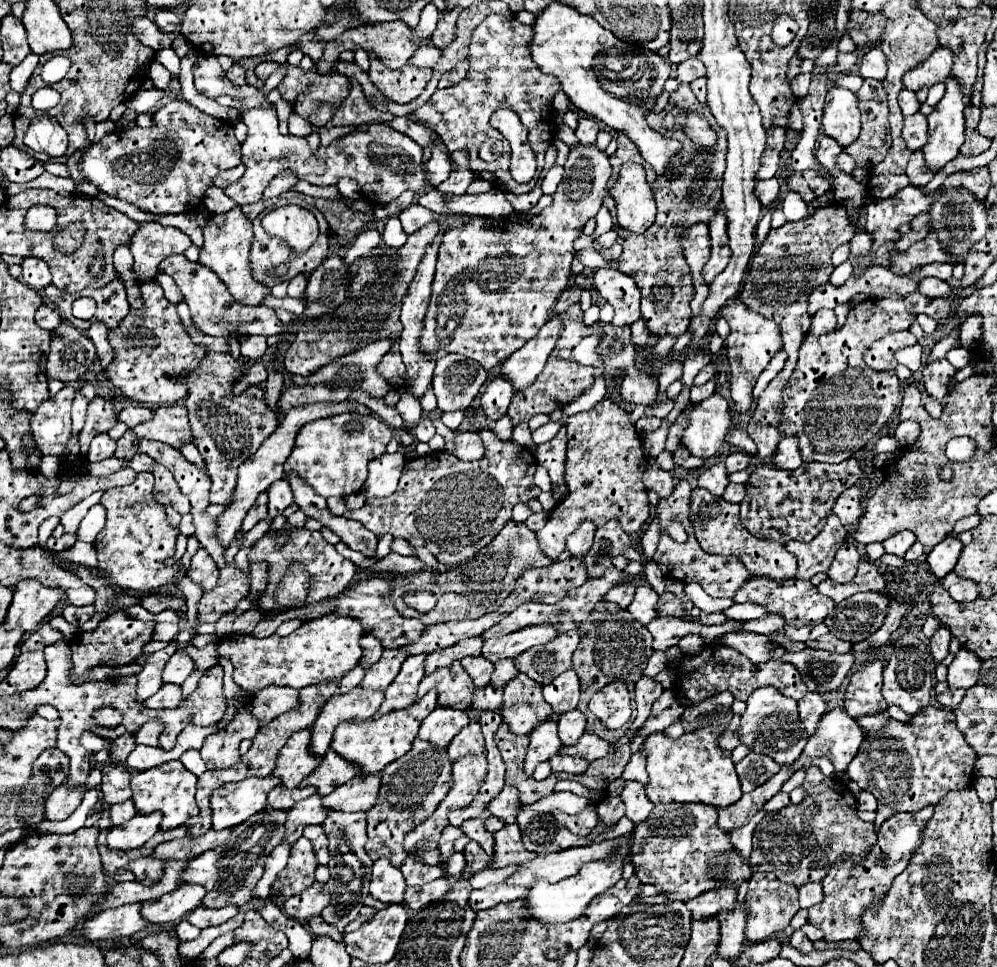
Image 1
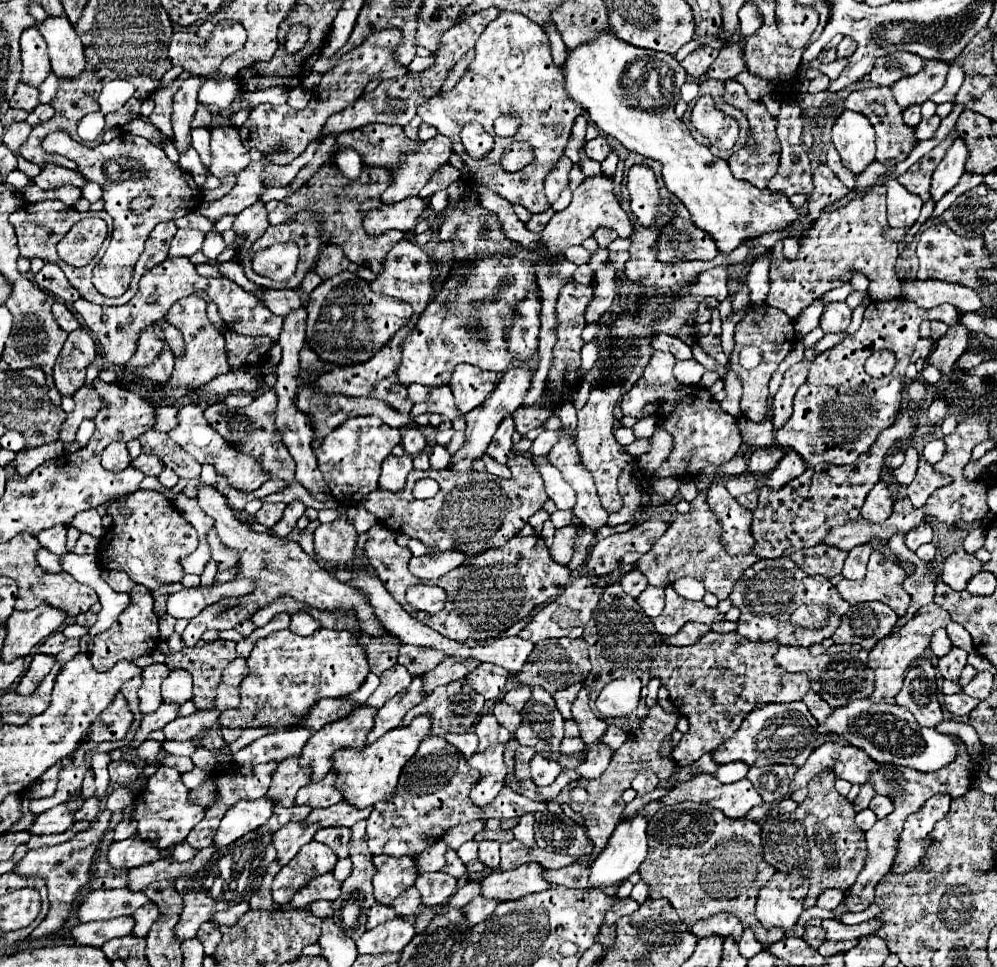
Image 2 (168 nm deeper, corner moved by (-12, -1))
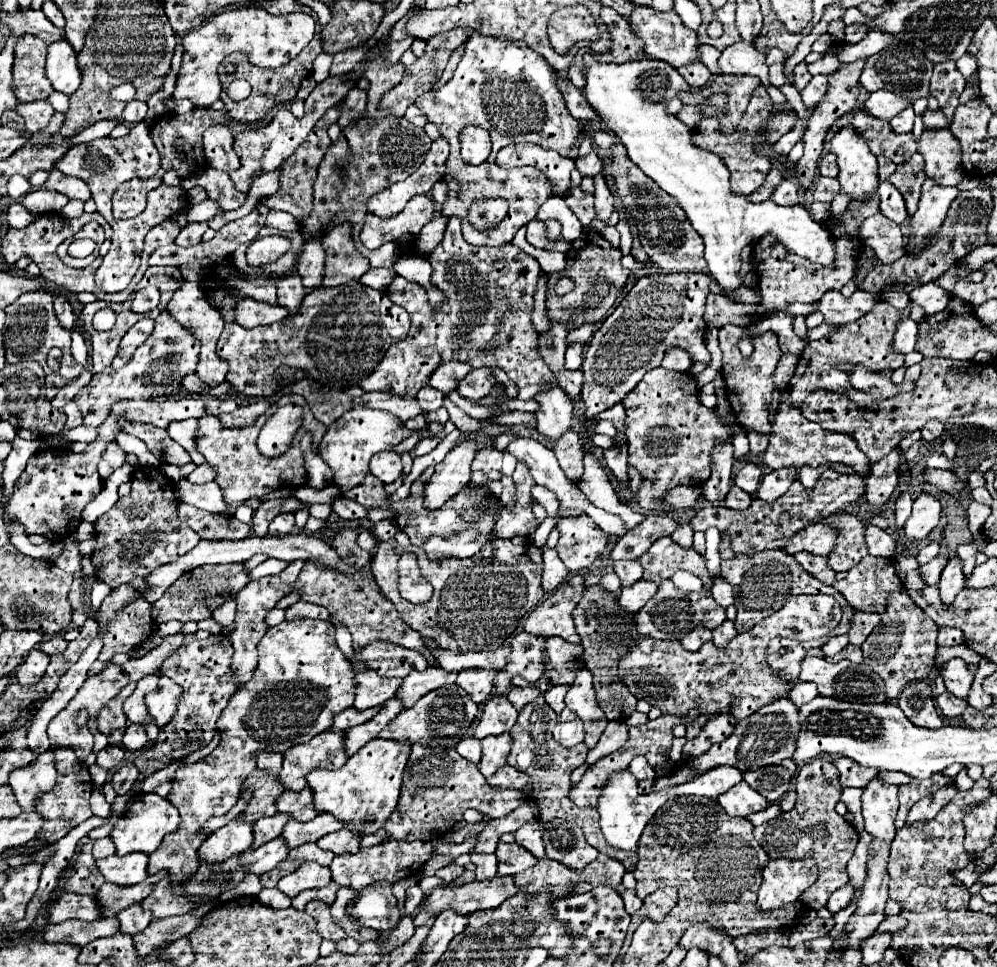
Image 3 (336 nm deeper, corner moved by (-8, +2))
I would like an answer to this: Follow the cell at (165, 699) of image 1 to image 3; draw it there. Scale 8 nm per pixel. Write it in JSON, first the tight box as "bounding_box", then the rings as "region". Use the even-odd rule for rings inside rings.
{"bounding_box":[122,723,148,751],"region":[[[132,723],[126,727],[124,731],[124,739],[122,739],[122,745],[130,751],[138,751],[142,749],[144,745],[148,743],[148,737],[146,737],[146,731],[144,731],[144,725],[140,723]]]}

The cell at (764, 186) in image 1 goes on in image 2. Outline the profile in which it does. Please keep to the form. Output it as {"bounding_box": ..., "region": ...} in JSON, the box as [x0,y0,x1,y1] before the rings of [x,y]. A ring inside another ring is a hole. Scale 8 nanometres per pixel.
{"bounding_box":[564,34,804,254],"region":[[[600,34],[592,44],[580,44],[576,50],[568,54],[568,60],[564,66],[564,86],[570,98],[580,102],[582,108],[588,112],[590,120],[604,134],[616,138],[626,150],[642,158],[658,160],[662,164],[662,180],[666,188],[682,200],[682,204],[690,212],[692,222],[712,236],[712,240],[718,246],[718,252],[730,254],[742,242],[758,238],[768,232],[784,232],[784,236],[796,238],[800,242],[804,232],[794,232],[792,224],[798,222],[802,216],[788,202],[788,198],[784,194],[772,194],[766,188],[758,190],[750,182],[736,180],[730,172],[728,162],[722,158],[716,158],[708,146],[696,142],[690,130],[682,124],[682,120],[676,118],[674,106],[680,100],[680,88],[684,82],[686,82],[686,72],[674,56],[636,48],[616,38],[614,34]]]}

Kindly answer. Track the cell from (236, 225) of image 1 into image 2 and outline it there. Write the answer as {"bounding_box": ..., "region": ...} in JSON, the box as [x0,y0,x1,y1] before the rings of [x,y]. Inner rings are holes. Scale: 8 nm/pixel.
{"bounding_box":[232,202,270,262],"region":[[[256,202],[254,206],[246,208],[244,212],[240,212],[240,214],[234,218],[232,230],[234,230],[236,234],[248,234],[246,244],[238,250],[238,254],[236,254],[236,258],[234,258],[236,262],[240,262],[240,260],[248,254],[248,250],[252,248],[252,244],[266,232],[268,226],[270,226],[270,222],[268,222],[268,212],[266,212],[266,208],[264,208],[262,202]]]}

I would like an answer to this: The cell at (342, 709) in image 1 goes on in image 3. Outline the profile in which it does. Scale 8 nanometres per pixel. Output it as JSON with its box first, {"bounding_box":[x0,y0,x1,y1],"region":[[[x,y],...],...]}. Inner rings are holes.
{"bounding_box":[280,731,348,791],"region":[[[326,731],[318,733],[312,741],[294,745],[284,753],[284,765],[280,771],[280,781],[286,789],[302,791],[306,775],[316,767],[338,769],[348,761],[346,755],[346,733],[344,731]]]}

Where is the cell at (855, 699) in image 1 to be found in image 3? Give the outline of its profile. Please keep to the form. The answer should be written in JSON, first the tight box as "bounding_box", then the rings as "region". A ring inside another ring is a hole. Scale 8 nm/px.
{"bounding_box":[862,589,938,701],"region":[[[906,589],[896,591],[888,599],[888,609],[882,615],[882,621],[872,631],[872,635],[862,645],[864,663],[872,665],[872,669],[882,677],[888,701],[896,699],[898,693],[910,683],[918,679],[926,679],[934,669],[934,653],[936,653],[936,633],[938,625],[908,597]]]}

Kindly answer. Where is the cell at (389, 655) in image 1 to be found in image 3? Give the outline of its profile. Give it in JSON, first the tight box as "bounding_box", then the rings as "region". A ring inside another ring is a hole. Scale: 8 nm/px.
{"bounding_box":[354,669,402,709],"region":[[[368,669],[364,673],[356,673],[356,675],[358,675],[358,691],[356,691],[354,707],[358,707],[358,709],[382,705],[386,699],[394,697],[402,685],[402,679],[382,677],[372,669]]]}

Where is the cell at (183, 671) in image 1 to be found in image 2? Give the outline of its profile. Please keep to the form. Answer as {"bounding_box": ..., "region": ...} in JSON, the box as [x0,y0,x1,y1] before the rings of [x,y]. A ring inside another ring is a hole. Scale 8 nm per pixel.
{"bounding_box":[162,670,192,706],"region":[[[174,670],[162,684],[162,702],[182,706],[192,698],[192,678],[186,670]]]}

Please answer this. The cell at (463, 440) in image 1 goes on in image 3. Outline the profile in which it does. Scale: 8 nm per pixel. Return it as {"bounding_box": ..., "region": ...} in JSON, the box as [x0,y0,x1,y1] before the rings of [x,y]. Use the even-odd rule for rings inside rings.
{"bounding_box":[500,477,514,507],"region":[[[500,477],[500,483],[502,483],[502,495],[500,495],[500,501],[510,507],[510,503],[514,503],[514,481],[512,477]]]}

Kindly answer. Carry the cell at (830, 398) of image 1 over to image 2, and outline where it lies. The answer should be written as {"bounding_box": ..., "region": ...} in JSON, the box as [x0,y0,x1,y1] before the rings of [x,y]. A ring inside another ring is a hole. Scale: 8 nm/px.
{"bounding_box":[776,298,960,466],"region":[[[902,298],[888,300],[888,302],[872,302],[864,310],[864,320],[856,334],[846,336],[840,344],[824,350],[822,354],[818,354],[814,358],[806,382],[798,388],[798,392],[794,396],[794,414],[792,414],[790,422],[786,422],[784,428],[780,428],[776,432],[776,444],[798,452],[804,458],[806,466],[816,466],[822,462],[826,462],[826,464],[856,462],[856,458],[860,454],[864,454],[876,442],[878,434],[884,428],[888,428],[894,422],[894,418],[898,416],[900,398],[902,398],[902,390],[904,390],[904,375],[910,364],[910,356],[916,348],[916,340],[920,338],[920,334],[918,334],[920,324],[924,320],[942,320],[948,326],[952,326],[958,322],[958,318],[960,318],[960,312],[950,304],[942,304],[938,308],[924,310],[924,308],[916,306],[914,302],[902,300]],[[876,350],[890,350],[892,354],[896,354],[896,366],[894,366],[892,374],[888,374],[886,378],[872,378],[864,370],[864,362]]]}

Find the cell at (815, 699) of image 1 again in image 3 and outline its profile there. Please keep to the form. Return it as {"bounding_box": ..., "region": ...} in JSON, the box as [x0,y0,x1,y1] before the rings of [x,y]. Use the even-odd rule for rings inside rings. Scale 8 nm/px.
{"bounding_box":[790,681,818,707],"region":[[[798,681],[796,687],[790,691],[790,699],[796,703],[796,707],[810,703],[816,695],[818,695],[818,689],[814,687],[814,683],[804,683],[804,681]]]}

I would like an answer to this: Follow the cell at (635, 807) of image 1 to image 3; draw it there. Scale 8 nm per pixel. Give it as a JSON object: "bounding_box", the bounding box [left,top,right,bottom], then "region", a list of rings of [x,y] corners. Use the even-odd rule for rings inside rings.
{"bounding_box":[628,757,658,781],"region":[[[636,757],[636,759],[630,763],[628,771],[630,771],[638,781],[642,781],[642,779],[656,779],[656,777],[658,777],[658,773],[648,765],[648,761],[646,761],[644,757]]]}

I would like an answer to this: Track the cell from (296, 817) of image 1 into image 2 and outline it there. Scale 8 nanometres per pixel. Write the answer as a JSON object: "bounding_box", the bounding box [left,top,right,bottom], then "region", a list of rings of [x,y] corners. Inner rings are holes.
{"bounding_box":[272,822,318,866],"region":[[[290,822],[286,826],[282,826],[274,838],[272,838],[272,844],[276,848],[276,860],[286,866],[300,850],[300,846],[308,844],[314,834],[316,834],[318,826],[312,824],[312,826],[304,826],[302,822]]]}

